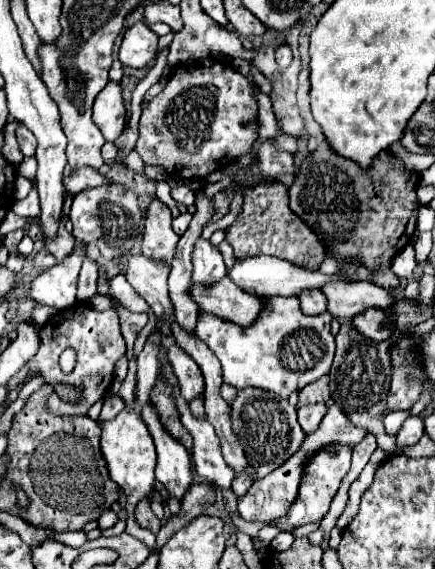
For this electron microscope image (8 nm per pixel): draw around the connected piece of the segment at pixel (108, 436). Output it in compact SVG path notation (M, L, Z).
M123 409L113 421L101 423L101 451L109 467L111 479L121 487L121 491L127 495L125 509L128 513L125 531L145 543L152 552L159 552L156 545L156 536L149 529L141 528L134 515L137 503L153 493L153 483L155 483L155 465L157 465L157 455L155 455L155 445L153 437L149 437L149 431L145 429L145 423L141 417L137 417L135 409Z

